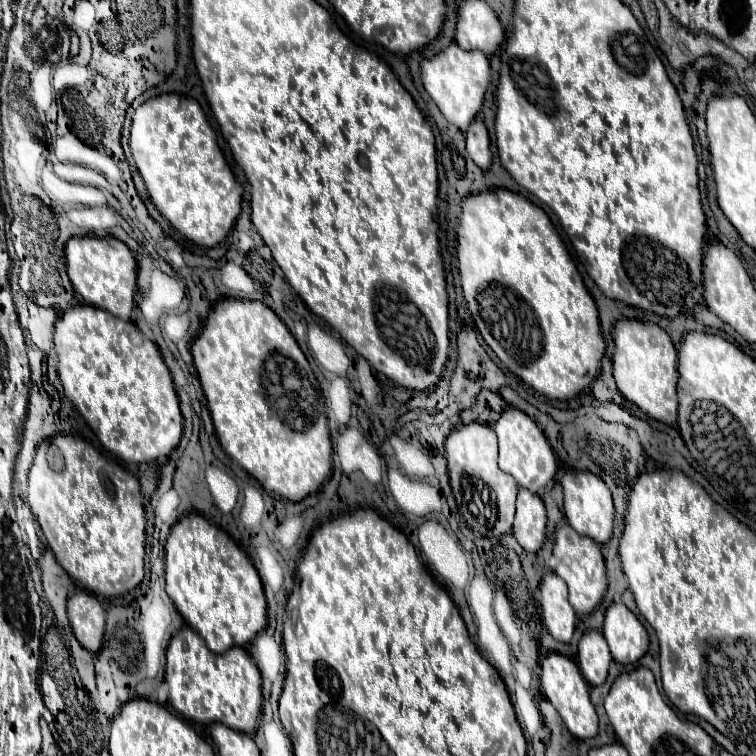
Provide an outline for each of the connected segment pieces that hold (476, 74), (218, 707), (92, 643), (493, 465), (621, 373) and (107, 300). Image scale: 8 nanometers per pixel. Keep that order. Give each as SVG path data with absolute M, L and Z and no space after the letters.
M455 42L449 44L441 54L423 60L421 64L421 80L431 96L431 100L439 106L441 114L455 124L461 132L465 132L471 124L471 120L479 114L483 106L485 92L491 84L491 72L489 72L489 60L481 52L467 52L461 50Z
M185 626L167 646L165 680L169 684L169 702L183 718L203 724L221 722L245 734L255 732L263 706L261 674L245 648L231 648L225 654L213 654L203 638Z
M75 592L67 602L69 622L75 638L89 652L97 652L103 642L105 632L105 610L101 602L89 592Z
M467 424L455 428L445 440L449 460L451 490L467 526L481 536L501 536L511 532L515 518L517 482L497 466L497 436L487 424Z
M621 320L615 324L613 376L621 394L647 416L673 426L677 422L677 352L669 334L653 322Z
M71 238L65 244L65 260L67 260L67 274L75 292L91 306L109 310L111 314L119 316L121 320L131 320L133 312L133 296L137 290L137 262L133 252L117 238Z

